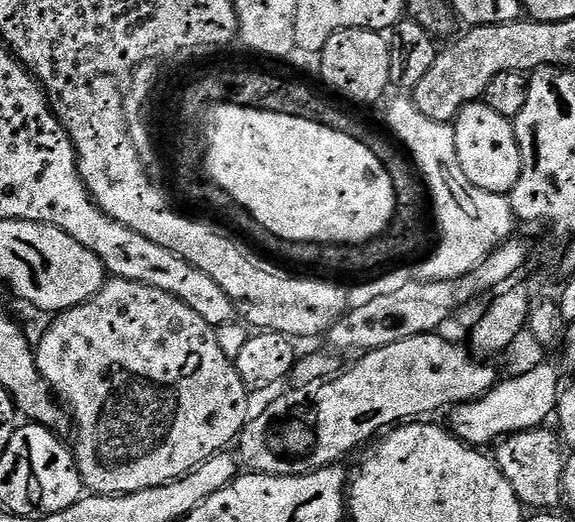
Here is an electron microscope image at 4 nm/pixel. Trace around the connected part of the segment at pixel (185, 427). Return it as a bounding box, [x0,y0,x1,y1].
[35,278,250,496]

